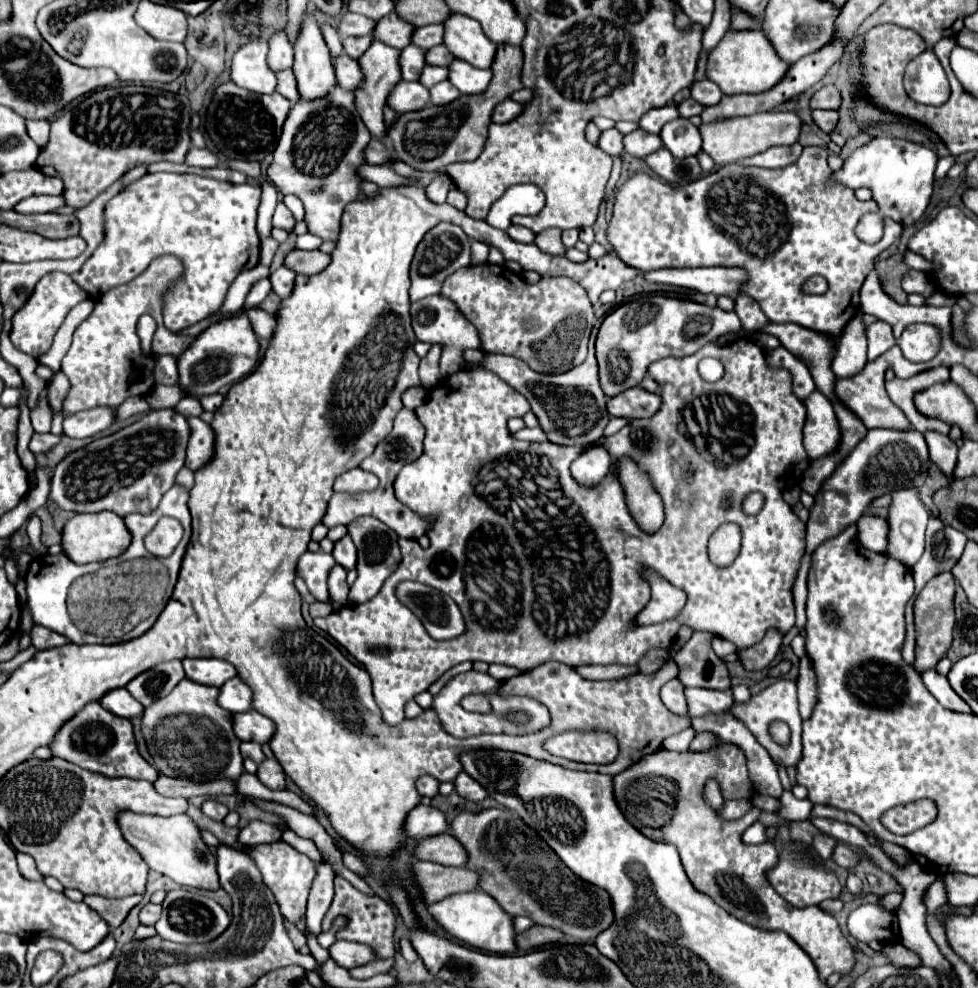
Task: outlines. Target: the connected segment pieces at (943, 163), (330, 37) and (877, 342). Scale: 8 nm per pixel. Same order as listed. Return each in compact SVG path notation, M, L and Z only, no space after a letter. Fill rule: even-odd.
M951 155L939 159L935 170L934 181L937 182L939 180L942 180L953 164L954 157Z
M327 24L322 28L326 44L333 57L339 57L343 54L342 35L331 25Z
M882 320L866 326L866 338L868 338L868 360L878 358L882 352L886 352L896 344L892 328Z

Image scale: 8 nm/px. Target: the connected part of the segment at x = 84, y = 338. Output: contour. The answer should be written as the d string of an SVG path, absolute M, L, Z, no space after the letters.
M166 255L153 260L140 278L106 292L100 300L96 300L92 314L76 328L74 342L68 354L62 360L62 372L68 376L72 388L64 400L64 412L74 414L78 410L94 408L94 406L120 406L128 398L128 384L136 380L134 356L140 356L140 338L136 334L136 322L142 314L150 314L156 320L156 332L152 338L154 356L182 352L192 338L176 336L166 330L162 324L162 294L164 288L171 286L182 274L182 264Z

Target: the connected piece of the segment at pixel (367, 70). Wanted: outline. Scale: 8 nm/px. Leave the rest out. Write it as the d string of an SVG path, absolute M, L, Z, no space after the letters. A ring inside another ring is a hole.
M374 42L364 56L360 56L360 68L364 68L364 88L360 88L360 92L354 92L356 96L356 110L360 112L360 118L364 120L364 124L368 126L368 130L372 132L372 136L382 136L384 138L384 104L386 104L386 96L390 94L390 90L394 88L394 84L400 80L400 70L398 70L398 56L400 50L396 48L388 48L382 42Z

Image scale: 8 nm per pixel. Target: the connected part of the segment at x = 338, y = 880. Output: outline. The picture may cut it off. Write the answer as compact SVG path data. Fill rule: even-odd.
M342 876L334 878L334 888L336 888L336 896L334 902L328 910L328 914L322 920L322 932L328 932L332 928L332 920L338 914L344 914L348 918L348 926L344 930L336 932L336 940L352 940L352 942L362 942L370 948L374 948L374 954L378 958L392 958L396 954L396 946L394 946L394 930L396 930L396 914L392 910L390 904L380 904L382 900L378 896L366 896L362 892L358 892L348 880L344 880Z

